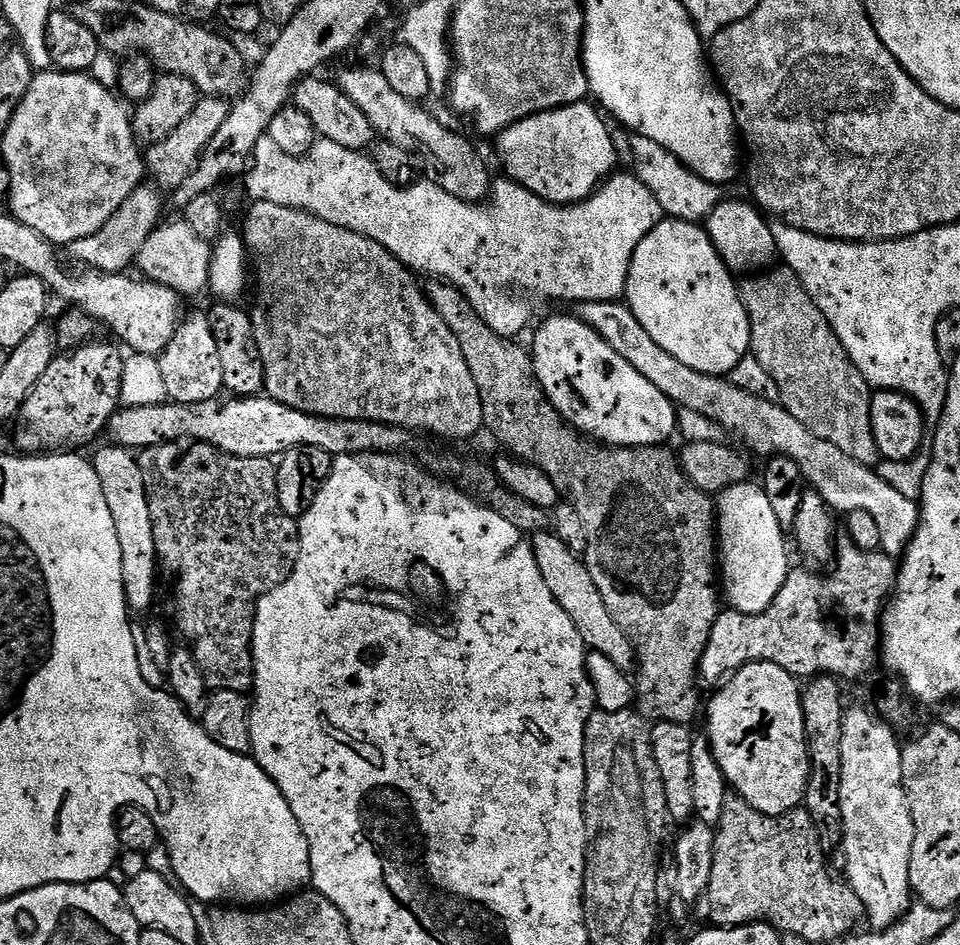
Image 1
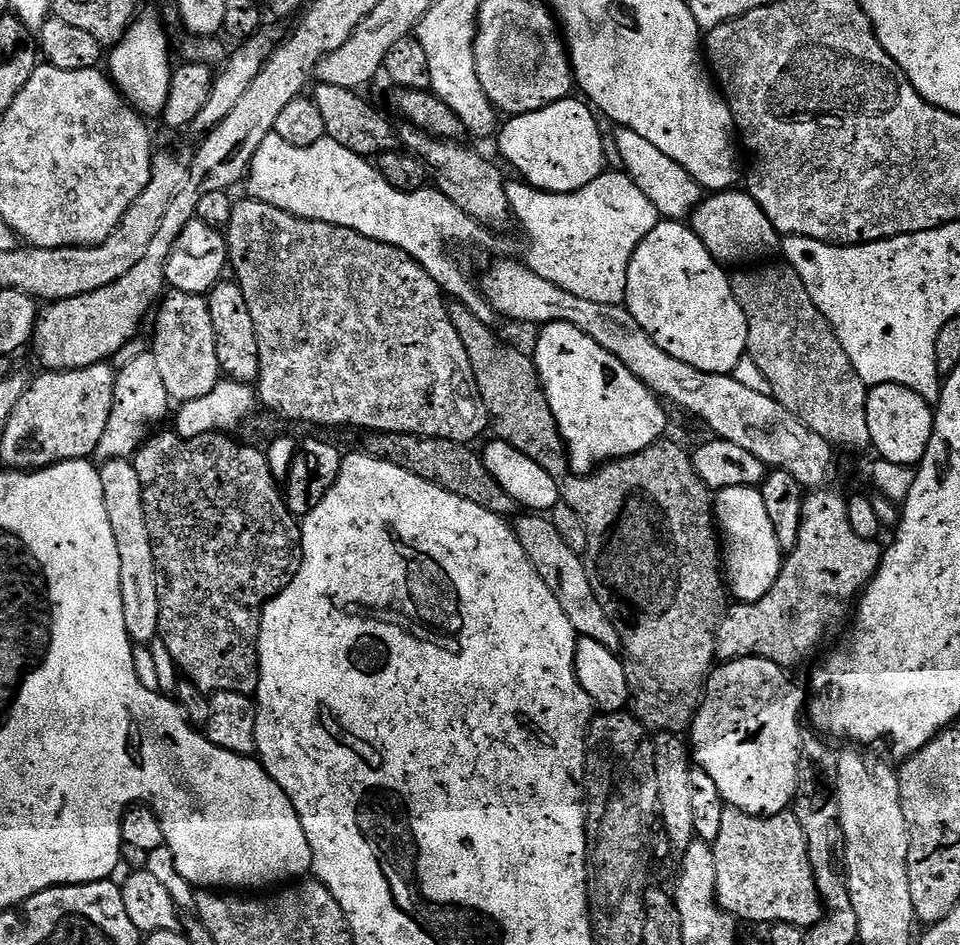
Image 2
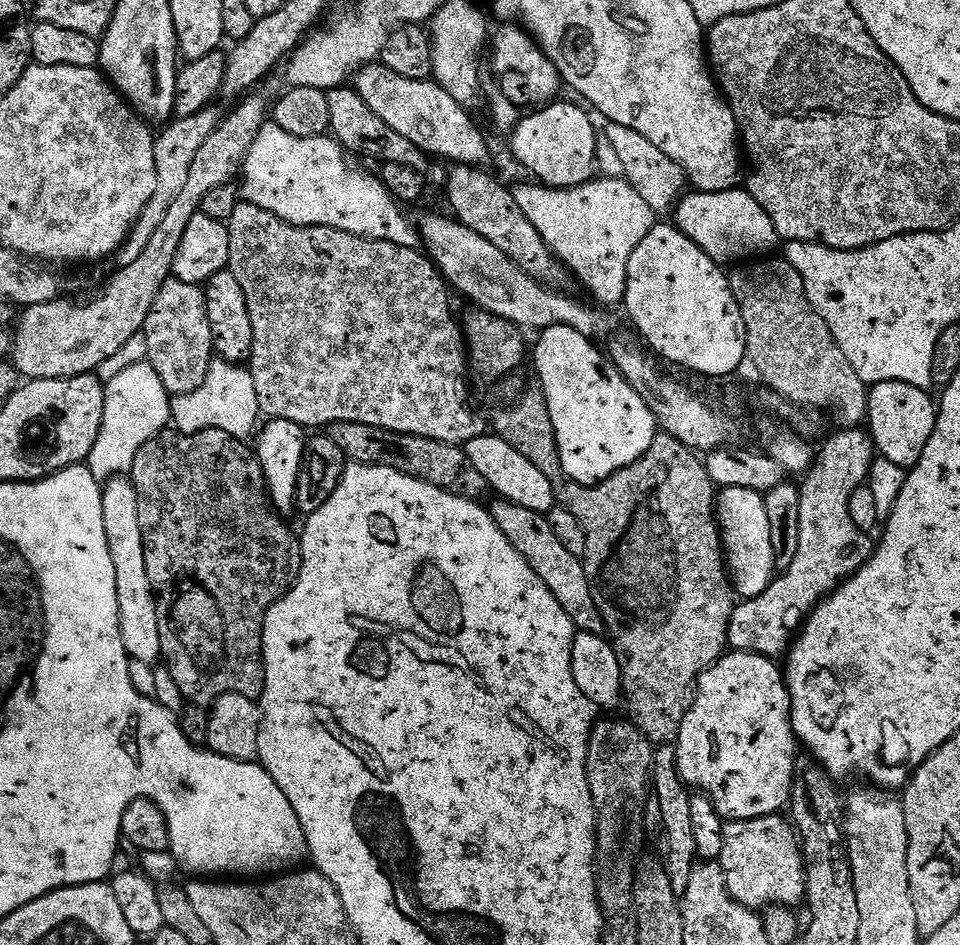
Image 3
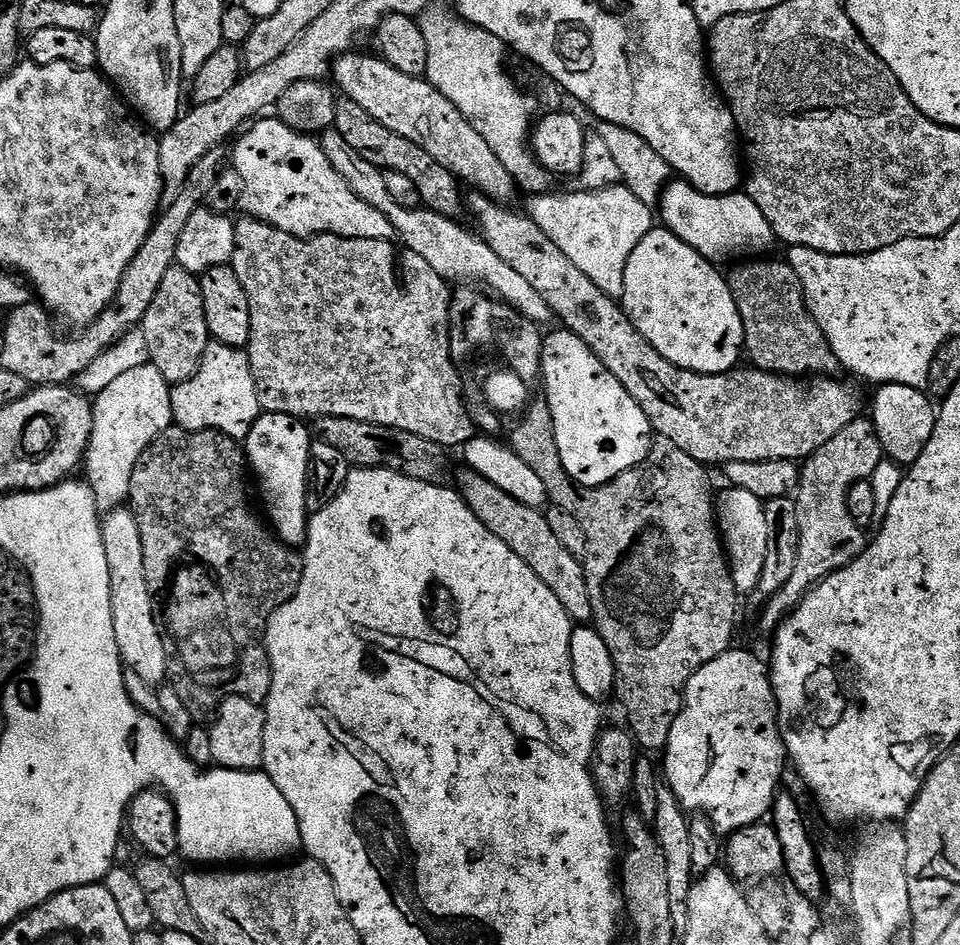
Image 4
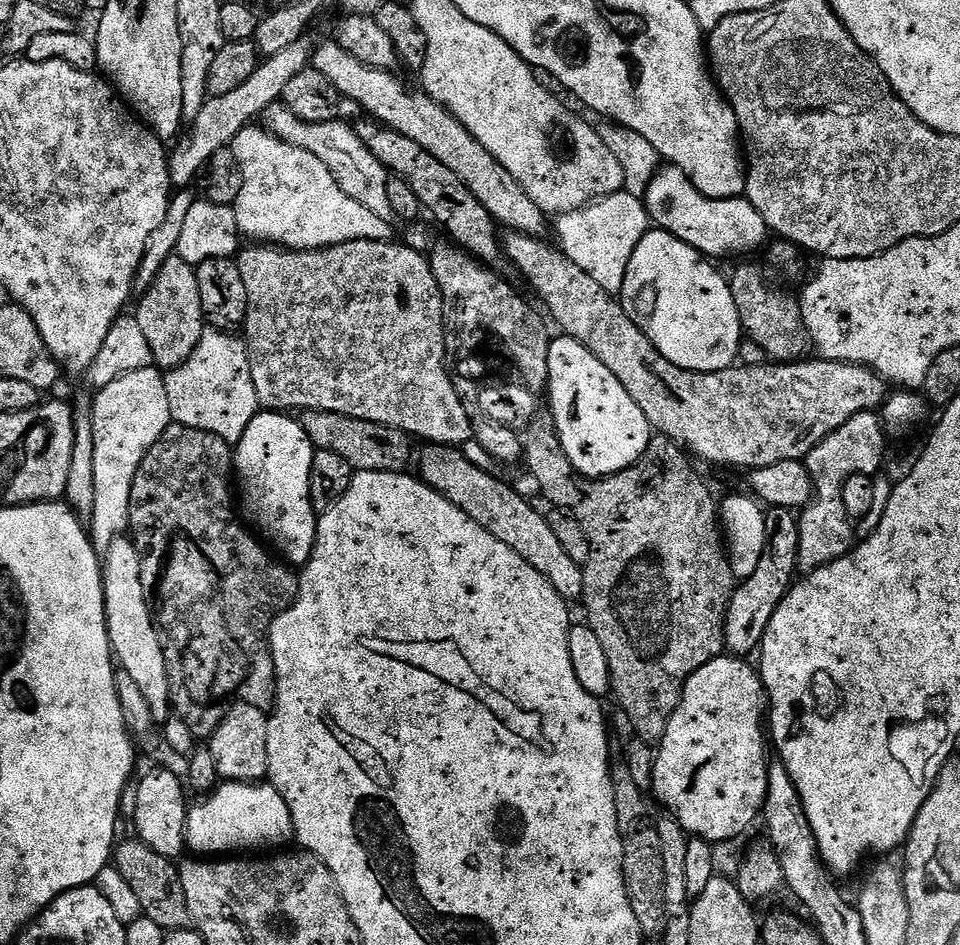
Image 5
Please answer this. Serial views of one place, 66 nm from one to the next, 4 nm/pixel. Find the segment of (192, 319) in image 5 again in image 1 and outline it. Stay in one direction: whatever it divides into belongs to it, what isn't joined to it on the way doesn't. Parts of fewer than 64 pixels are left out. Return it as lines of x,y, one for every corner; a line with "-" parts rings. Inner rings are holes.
203,311
196,312
193,316
185,315
176,327
174,338
160,353
160,365
162,366
162,379
166,385
168,400
173,404
201,404
207,400
215,400
225,391
222,382
222,361
218,359
218,342
214,342
214,330
210,330
210,322

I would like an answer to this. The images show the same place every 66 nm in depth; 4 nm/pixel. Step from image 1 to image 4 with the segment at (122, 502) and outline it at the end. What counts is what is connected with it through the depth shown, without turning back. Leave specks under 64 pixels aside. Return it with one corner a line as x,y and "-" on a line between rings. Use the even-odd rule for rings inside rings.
121,506
103,517
102,546
106,546
106,562
110,565
110,594
112,595
112,613
114,614
114,638
118,642
118,654
125,669
134,671
142,682
160,686
169,679
170,648
158,619
158,609
154,603
154,593
146,586
146,562
142,562
142,534
134,518
131,507

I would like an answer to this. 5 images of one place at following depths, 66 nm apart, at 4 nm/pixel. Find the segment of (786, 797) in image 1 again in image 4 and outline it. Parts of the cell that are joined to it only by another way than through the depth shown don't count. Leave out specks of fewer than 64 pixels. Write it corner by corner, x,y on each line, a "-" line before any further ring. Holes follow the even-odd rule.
738,646
714,658
714,662
706,662
706,666
689,678
684,705
670,730
662,757
667,787
674,790
685,812
706,816
720,834
731,834
761,823
771,813
772,804
781,791
784,764
786,768
784,739
780,737
780,716
776,713
769,665

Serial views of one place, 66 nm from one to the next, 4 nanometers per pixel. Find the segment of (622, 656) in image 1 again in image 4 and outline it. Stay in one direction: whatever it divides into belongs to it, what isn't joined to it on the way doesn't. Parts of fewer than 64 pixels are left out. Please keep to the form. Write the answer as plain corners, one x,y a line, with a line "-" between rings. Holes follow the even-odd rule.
464,470
458,483
458,491
464,501
474,510
478,522
486,526
495,536
502,538
550,590
554,590
558,602
562,602
562,610
574,622
588,622
592,618
590,606
590,586
586,586
586,574
581,557
570,554
562,542
558,542
558,534
550,530
547,515
539,508
531,508
523,502
518,502
505,491
500,490
494,483
488,482
481,474

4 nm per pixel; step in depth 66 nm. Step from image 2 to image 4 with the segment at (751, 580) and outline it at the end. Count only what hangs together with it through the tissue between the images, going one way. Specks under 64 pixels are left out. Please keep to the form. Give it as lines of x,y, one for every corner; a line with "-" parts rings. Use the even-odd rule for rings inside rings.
731,486
715,497
716,522
720,530
720,538
724,541
724,551
728,557
729,570
734,578
734,586
740,594
755,593
758,582
762,578
762,566
766,566
766,510
765,501
758,499
750,490
742,490

